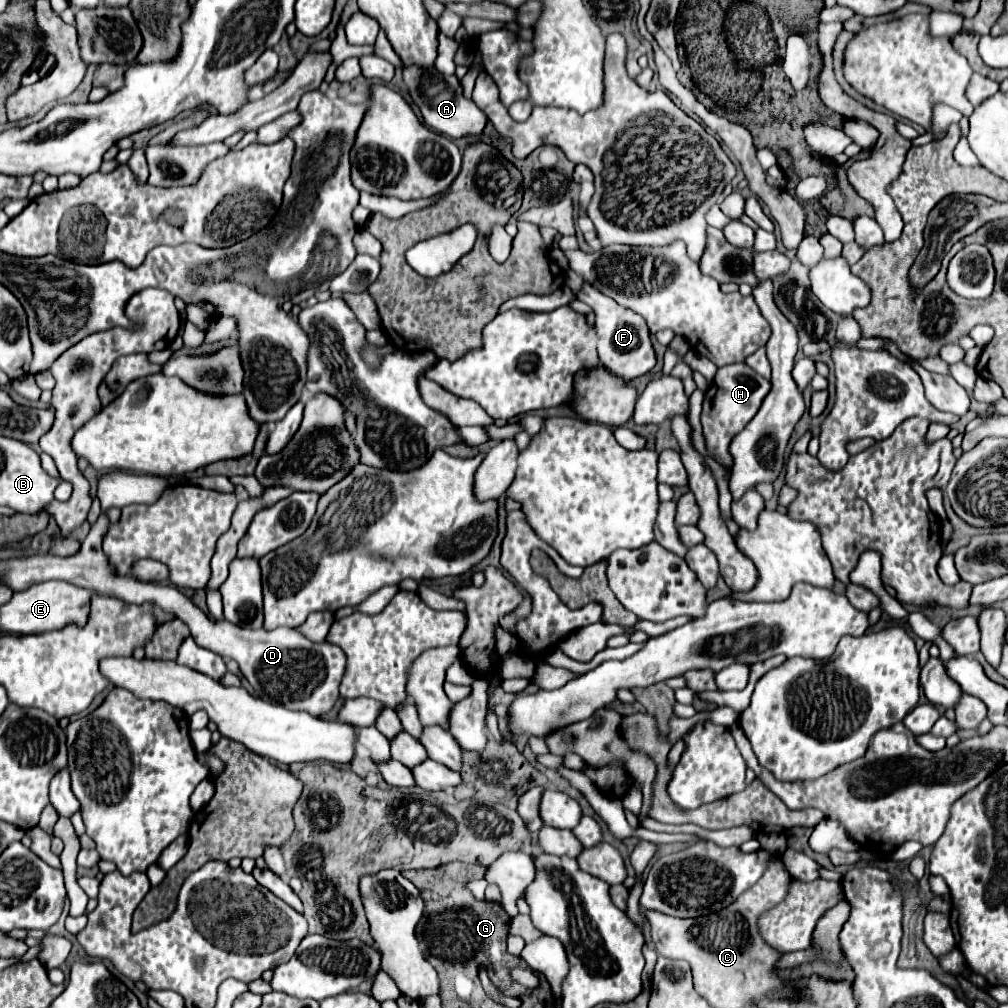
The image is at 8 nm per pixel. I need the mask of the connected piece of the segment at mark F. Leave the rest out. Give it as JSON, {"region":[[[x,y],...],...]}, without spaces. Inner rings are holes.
{"region":[[[583,282],[583,290],[577,296],[581,302],[589,304],[595,310],[595,326],[599,336],[599,362],[611,370],[611,374],[619,374],[619,378],[627,378],[627,382],[647,374],[655,366],[655,352],[649,340],[649,328],[645,320],[633,310],[619,306],[615,300],[607,298],[599,290],[595,290],[589,282]]]}

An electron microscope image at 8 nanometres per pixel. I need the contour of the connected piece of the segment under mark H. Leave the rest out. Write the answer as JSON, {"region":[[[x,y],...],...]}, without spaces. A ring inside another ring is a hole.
{"region":[[[727,364],[717,370],[717,376],[711,384],[711,388],[705,392],[705,402],[703,402],[703,412],[701,412],[701,426],[703,426],[703,438],[705,438],[705,448],[707,452],[721,462],[725,468],[731,468],[731,454],[729,454],[729,444],[743,426],[757,414],[763,398],[771,390],[769,380],[763,376],[755,374],[747,364]]]}

